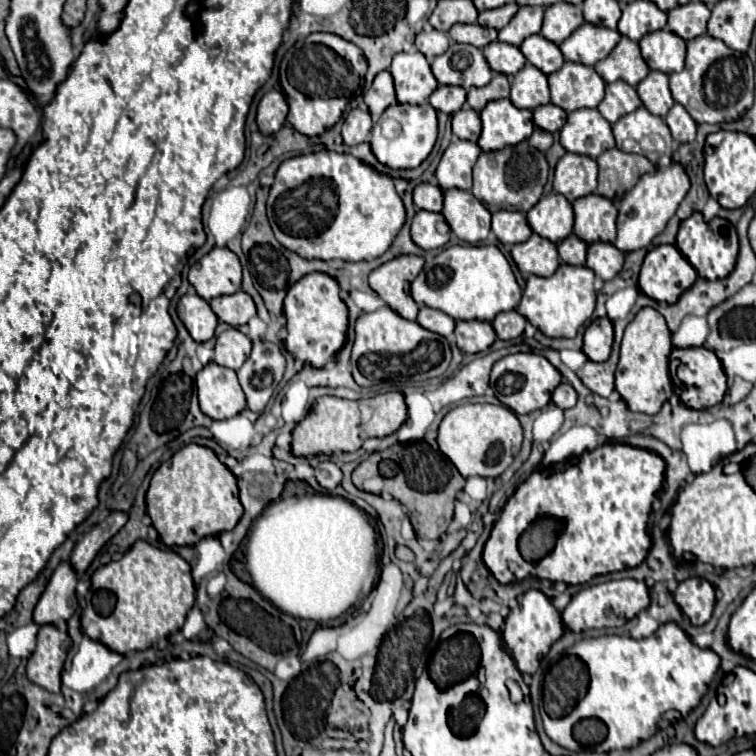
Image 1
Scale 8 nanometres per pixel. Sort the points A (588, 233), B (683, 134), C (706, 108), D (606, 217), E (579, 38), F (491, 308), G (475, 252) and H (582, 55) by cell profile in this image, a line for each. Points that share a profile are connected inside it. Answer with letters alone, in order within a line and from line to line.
A D
B
C
E H
F G

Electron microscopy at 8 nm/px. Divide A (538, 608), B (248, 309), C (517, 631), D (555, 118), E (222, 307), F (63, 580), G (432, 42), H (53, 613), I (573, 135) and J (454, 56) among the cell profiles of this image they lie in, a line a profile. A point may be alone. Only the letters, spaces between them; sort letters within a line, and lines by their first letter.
A C
B E
D
F H
G
I
J

